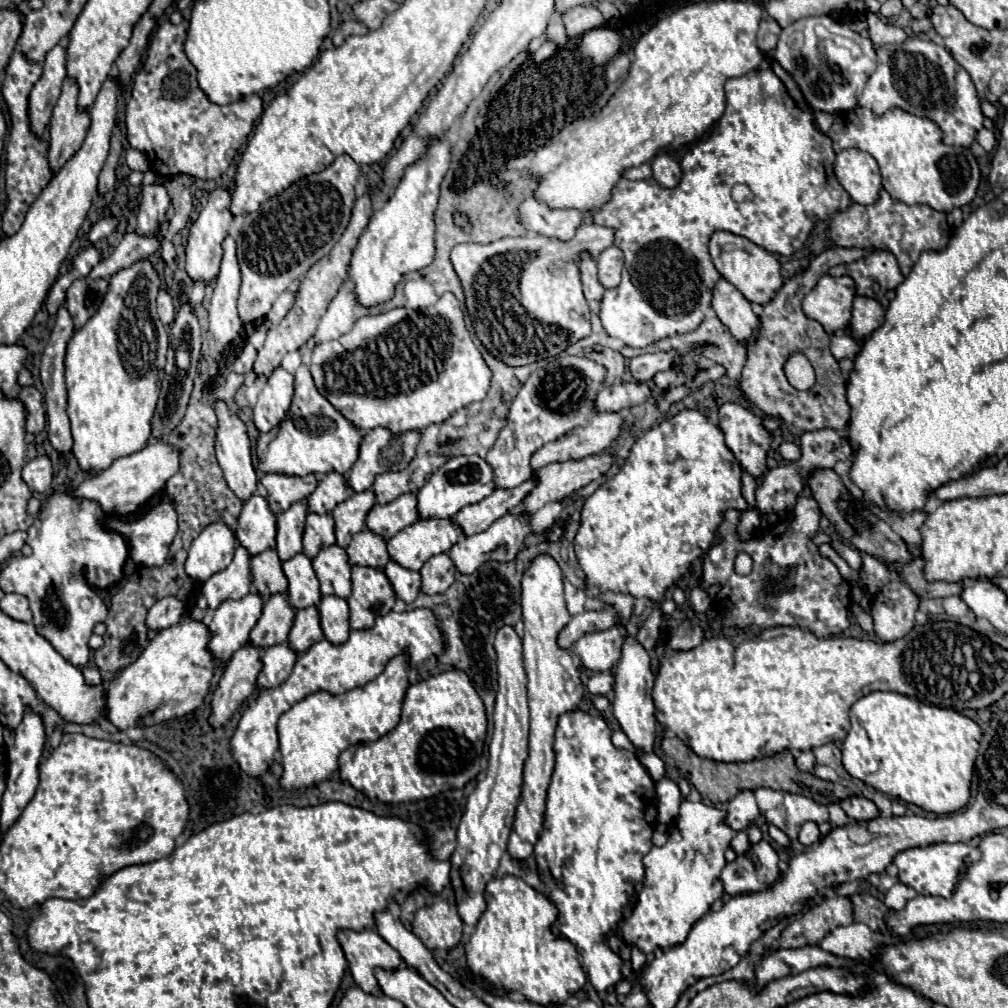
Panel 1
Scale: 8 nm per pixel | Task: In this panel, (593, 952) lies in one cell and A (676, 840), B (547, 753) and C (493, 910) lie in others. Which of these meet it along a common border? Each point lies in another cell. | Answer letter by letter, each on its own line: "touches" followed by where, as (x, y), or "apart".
A: touches (643, 865)
B: touches (551, 777)
C: touches (568, 940)

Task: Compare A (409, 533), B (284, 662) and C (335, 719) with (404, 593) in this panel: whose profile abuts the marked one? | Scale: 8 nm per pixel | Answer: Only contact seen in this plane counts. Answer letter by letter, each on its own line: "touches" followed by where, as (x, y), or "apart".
A: touches (403, 566)
B: apart
C: apart

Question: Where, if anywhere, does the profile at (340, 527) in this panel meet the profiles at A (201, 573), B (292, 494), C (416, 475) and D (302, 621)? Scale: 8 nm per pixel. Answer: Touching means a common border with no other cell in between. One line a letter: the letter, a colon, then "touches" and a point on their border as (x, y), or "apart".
A: apart
B: apart
C: touches (374, 494)
D: apart

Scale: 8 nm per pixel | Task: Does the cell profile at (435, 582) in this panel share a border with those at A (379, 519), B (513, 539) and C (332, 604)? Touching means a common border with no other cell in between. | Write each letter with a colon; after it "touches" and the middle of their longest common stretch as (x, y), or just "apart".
A: apart
B: touches (452, 561)
C: apart

